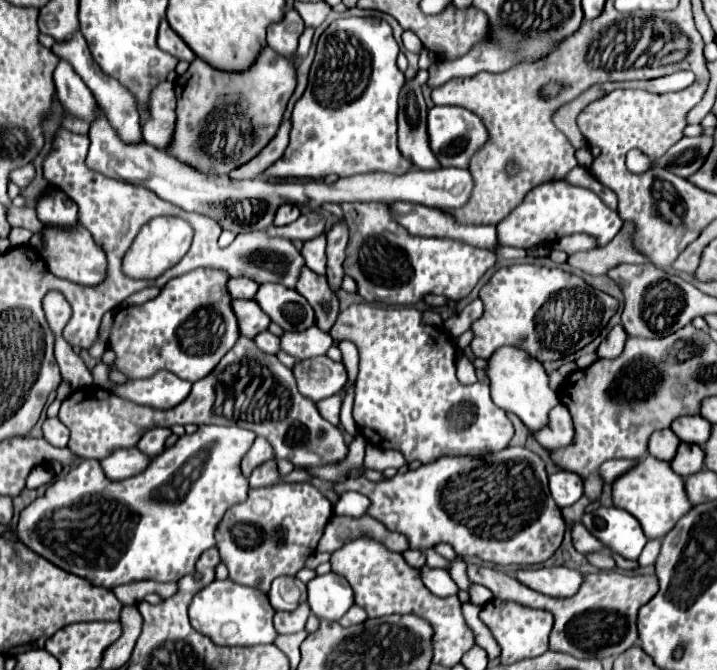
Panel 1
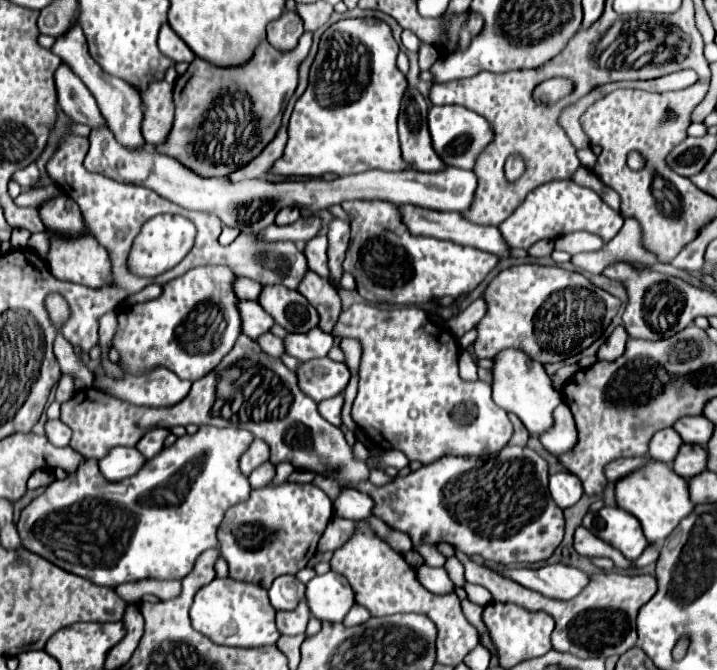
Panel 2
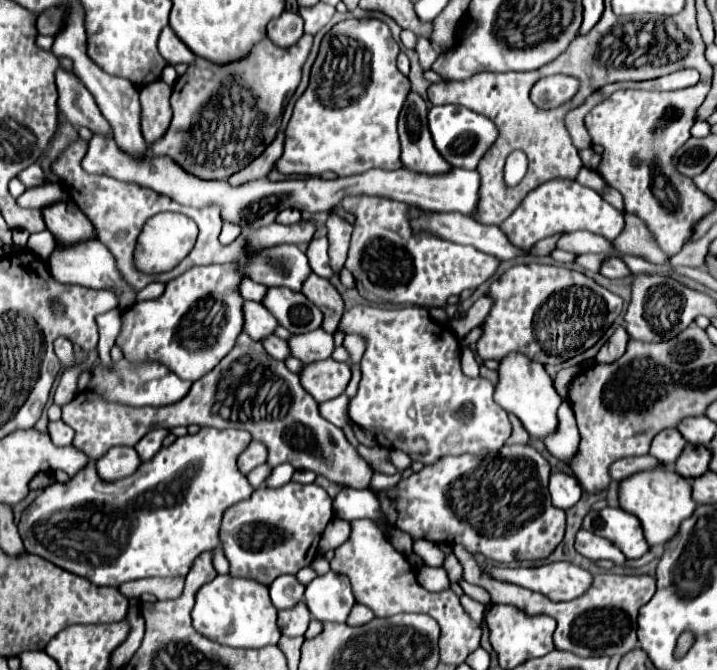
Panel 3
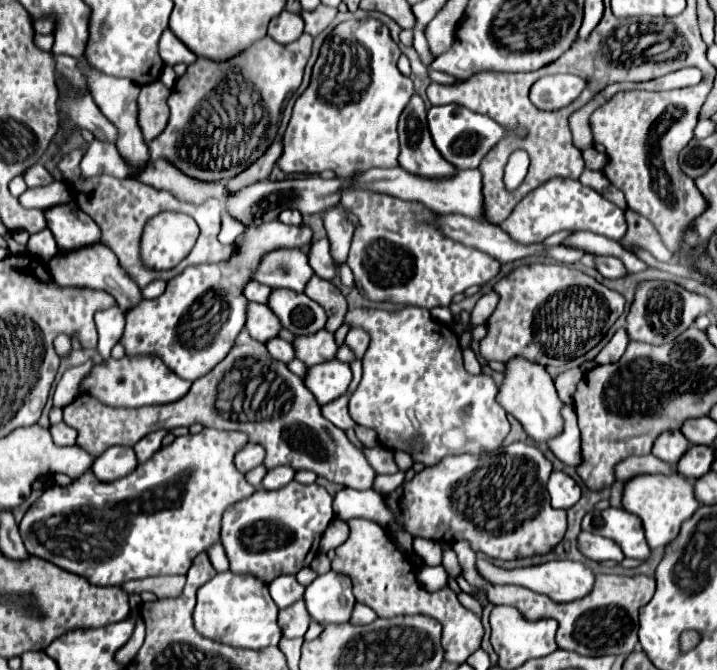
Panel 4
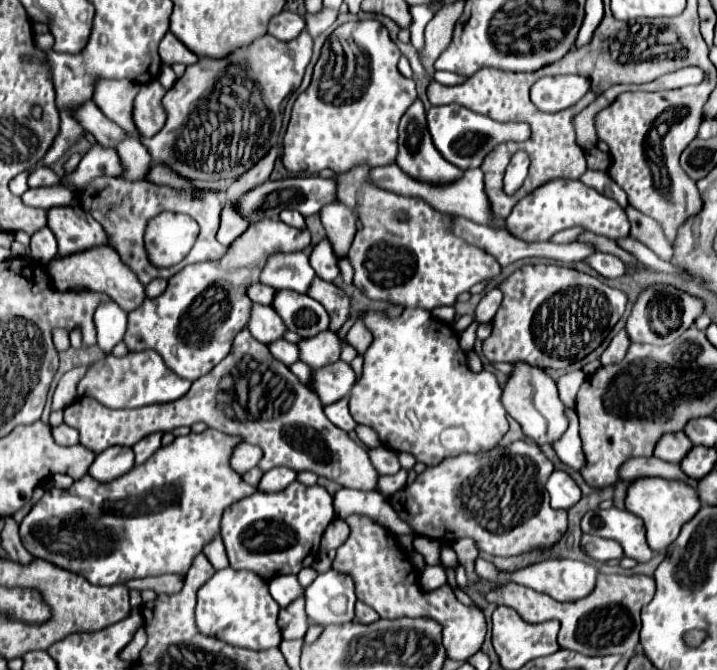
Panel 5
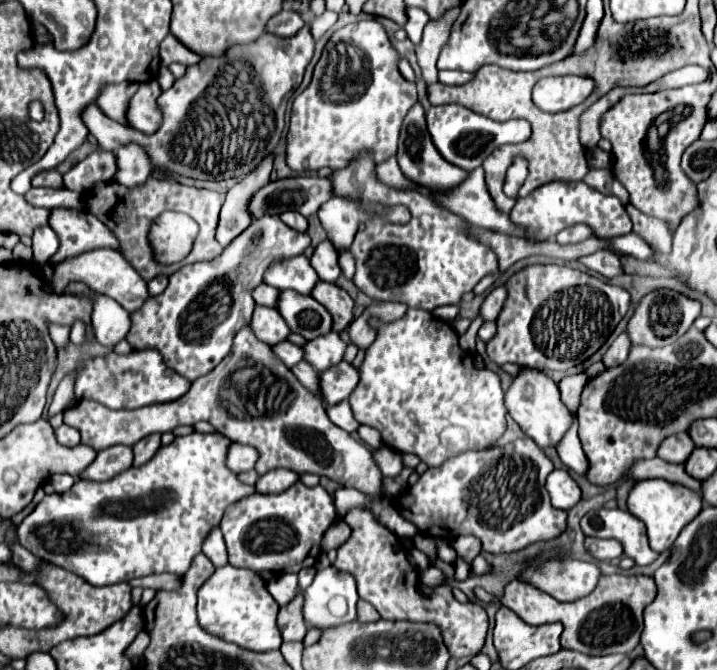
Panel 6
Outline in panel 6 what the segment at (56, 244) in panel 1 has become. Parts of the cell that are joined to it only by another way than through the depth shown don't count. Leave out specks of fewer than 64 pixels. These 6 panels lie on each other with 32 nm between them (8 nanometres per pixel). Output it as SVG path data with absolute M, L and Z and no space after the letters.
M100 248L96 252L84 252L84 256L76 256L72 260L64 260L64 262L54 266L54 274L56 276L52 280L52 286L54 286L54 290L58 294L72 280L84 282L84 284L88 284L90 290L96 290L98 294L114 298L128 312L136 312L148 300L148 296L150 296L146 280L142 276L138 276L134 266L120 252L108 250L108 248Z

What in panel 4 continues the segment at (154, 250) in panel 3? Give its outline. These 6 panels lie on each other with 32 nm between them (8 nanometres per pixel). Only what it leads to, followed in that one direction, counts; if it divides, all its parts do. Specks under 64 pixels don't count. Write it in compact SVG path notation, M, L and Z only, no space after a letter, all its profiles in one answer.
M160 212L150 218L142 234L142 260L148 268L168 270L188 256L198 236L198 224L178 212Z

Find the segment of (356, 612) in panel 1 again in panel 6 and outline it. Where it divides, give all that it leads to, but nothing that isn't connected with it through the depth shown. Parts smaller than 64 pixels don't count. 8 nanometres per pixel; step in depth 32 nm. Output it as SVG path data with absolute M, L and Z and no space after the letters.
M366 600L358 602L358 622L376 622L380 620L380 614L376 612L376 608L372 604L368 604Z

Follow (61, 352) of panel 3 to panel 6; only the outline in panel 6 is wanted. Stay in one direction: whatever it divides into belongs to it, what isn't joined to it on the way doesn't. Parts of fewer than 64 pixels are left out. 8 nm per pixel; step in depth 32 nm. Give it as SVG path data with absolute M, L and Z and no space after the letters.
M50 324L48 326L48 330L50 330L50 336L52 336L52 340L54 340L54 344L58 346L58 348L62 348L66 342L68 342L68 334L70 334L70 326L60 326L60 324Z

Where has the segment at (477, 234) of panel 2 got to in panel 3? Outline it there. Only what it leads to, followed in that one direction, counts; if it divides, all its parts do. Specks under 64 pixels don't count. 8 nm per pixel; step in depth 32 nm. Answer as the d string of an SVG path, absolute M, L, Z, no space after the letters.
M412 208L412 226L418 230L432 230L434 234L438 234L440 238L444 240L452 240L452 242L458 242L458 244L468 244L468 246L474 246L482 252L488 252L492 256L496 256L500 262L504 260L514 260L514 258L520 258L520 256L526 256L530 254L530 250L524 250L520 246L514 246L508 236L498 228L498 226L488 226L488 224L480 224L478 220L470 218L470 216L462 216L458 212L452 212L452 214L436 214L436 212L422 212L418 208Z

